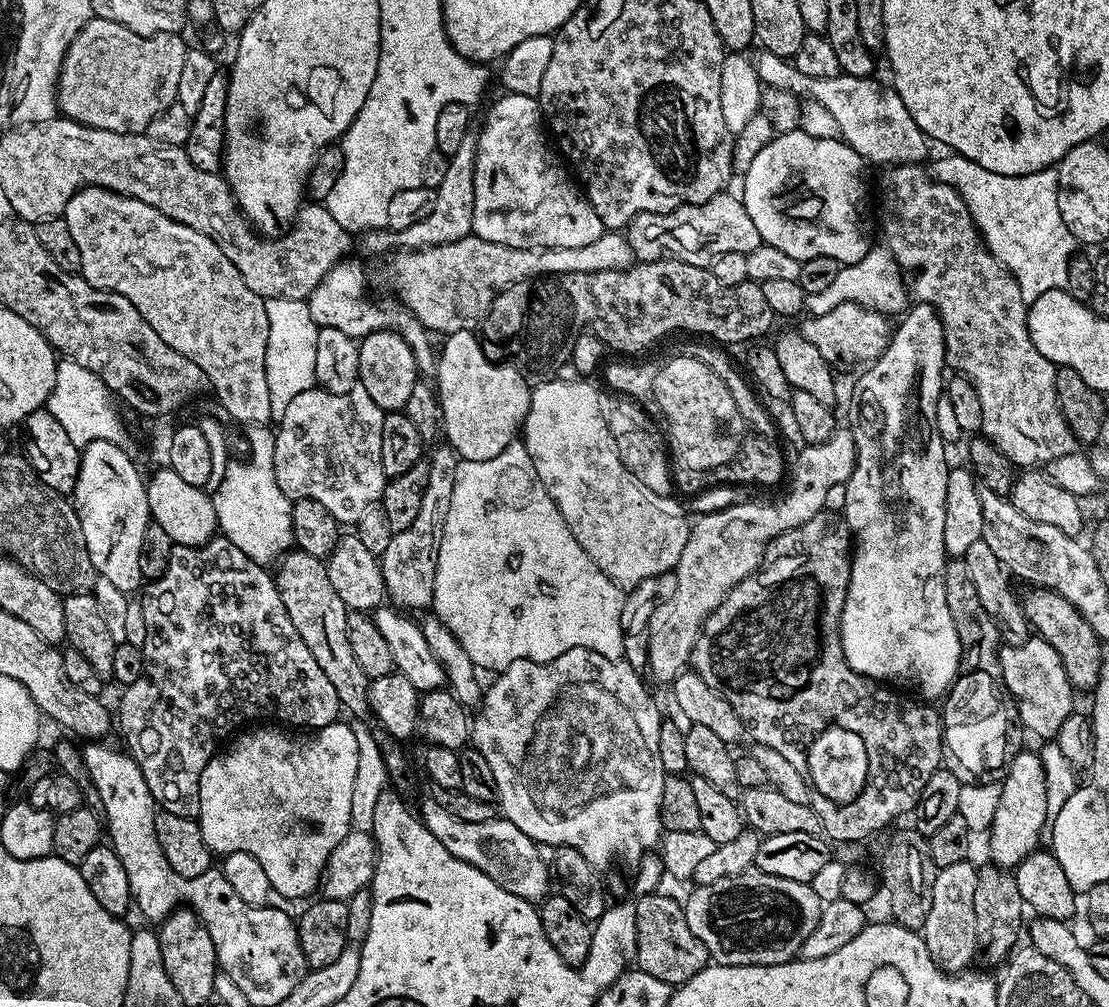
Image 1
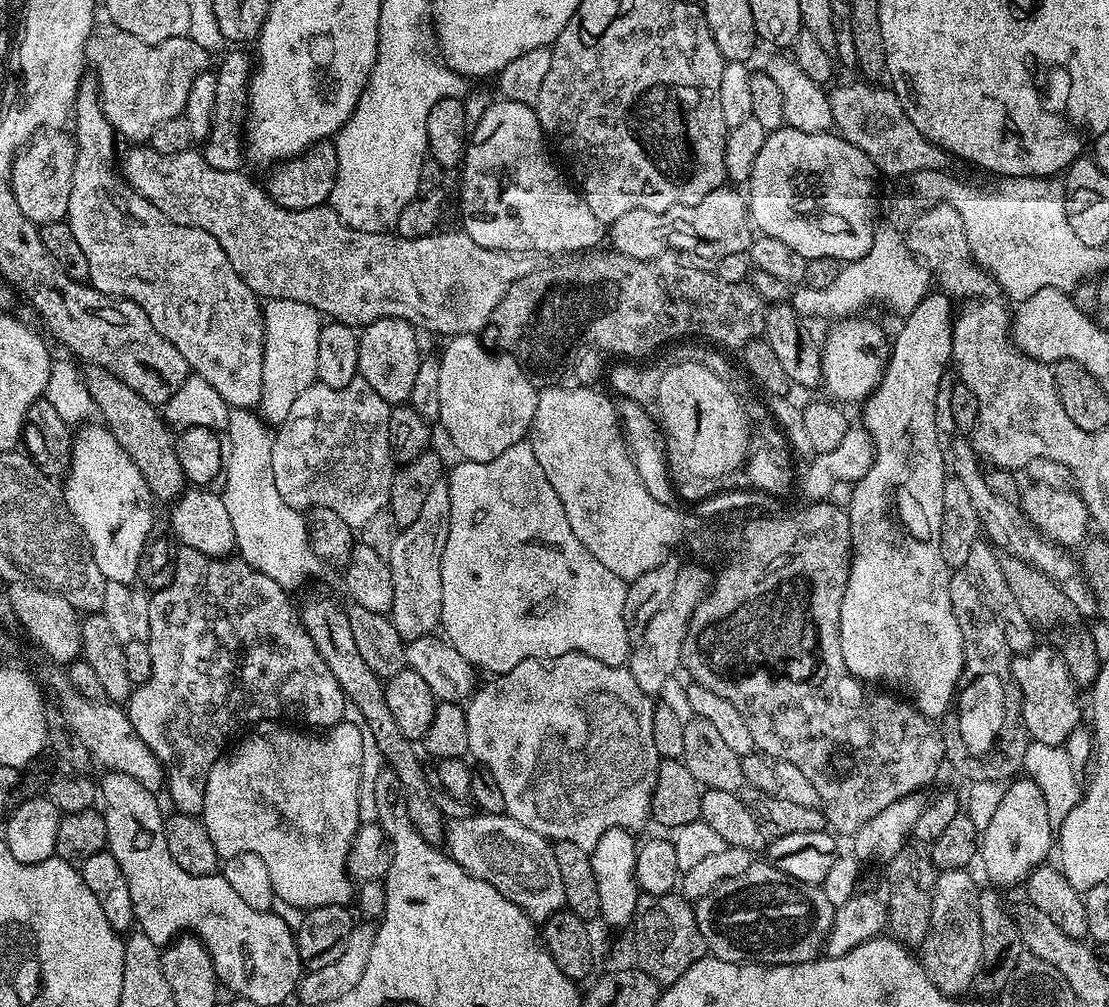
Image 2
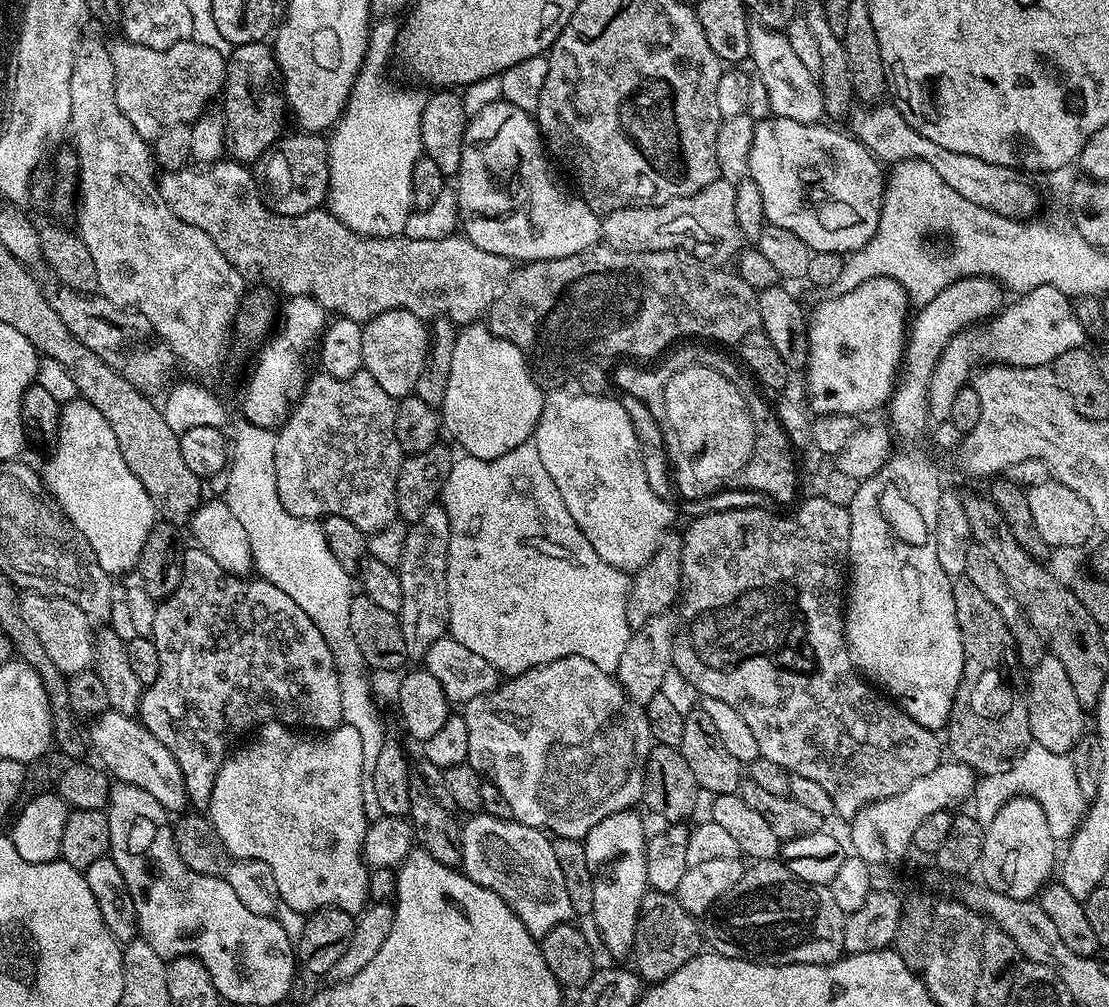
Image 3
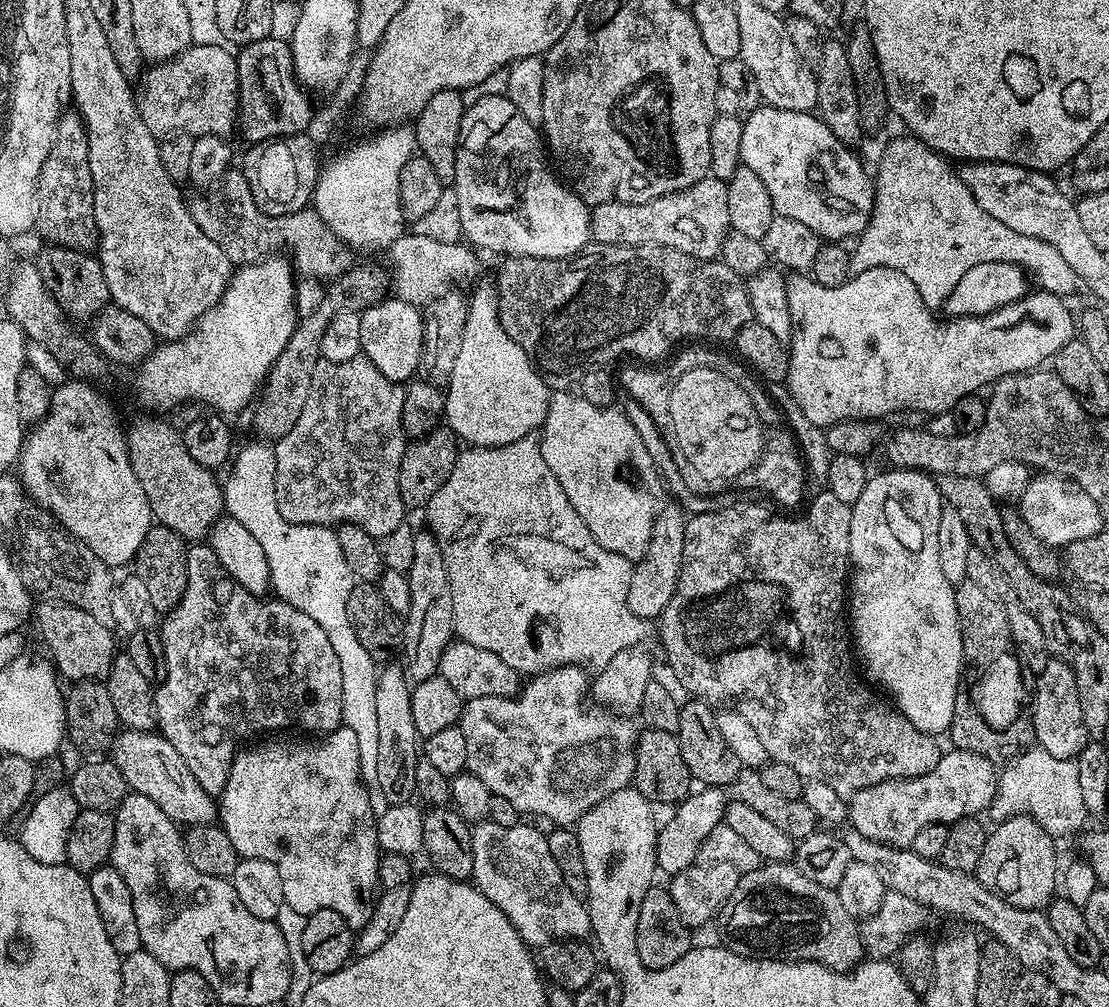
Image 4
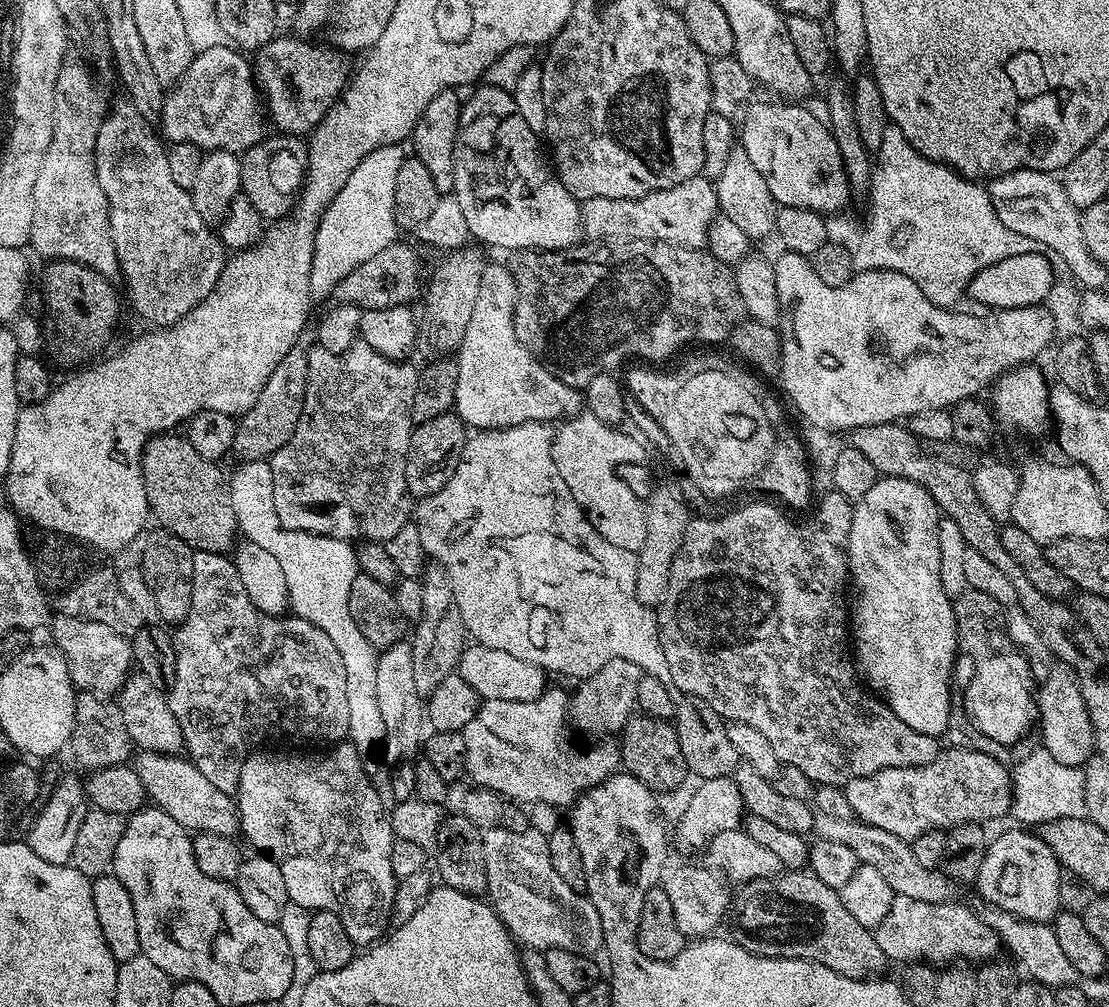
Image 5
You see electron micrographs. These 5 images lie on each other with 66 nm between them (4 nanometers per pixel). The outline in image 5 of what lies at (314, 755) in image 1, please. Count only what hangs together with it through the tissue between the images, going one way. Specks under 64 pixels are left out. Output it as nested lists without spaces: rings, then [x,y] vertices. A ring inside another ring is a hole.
[[[340,742],[329,748],[332,749],[328,756],[321,760],[275,756],[261,750],[246,757],[234,797],[236,813],[240,815],[240,832],[256,847],[253,849],[257,853],[271,856],[278,870],[282,870],[289,901],[309,910],[338,914],[352,944],[371,946],[389,927],[398,883],[390,870],[392,826],[356,747],[351,742]]]

